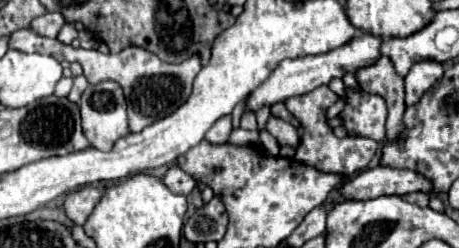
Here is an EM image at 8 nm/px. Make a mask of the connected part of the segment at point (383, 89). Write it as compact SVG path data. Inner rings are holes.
M380 56L374 64L364 66L356 70L356 78L362 90L370 94L380 94L388 102L388 120L386 120L386 130L388 130L388 140L396 140L400 132L404 130L402 116L406 110L404 104L404 78L400 78L394 72L394 66L390 64L388 56Z

